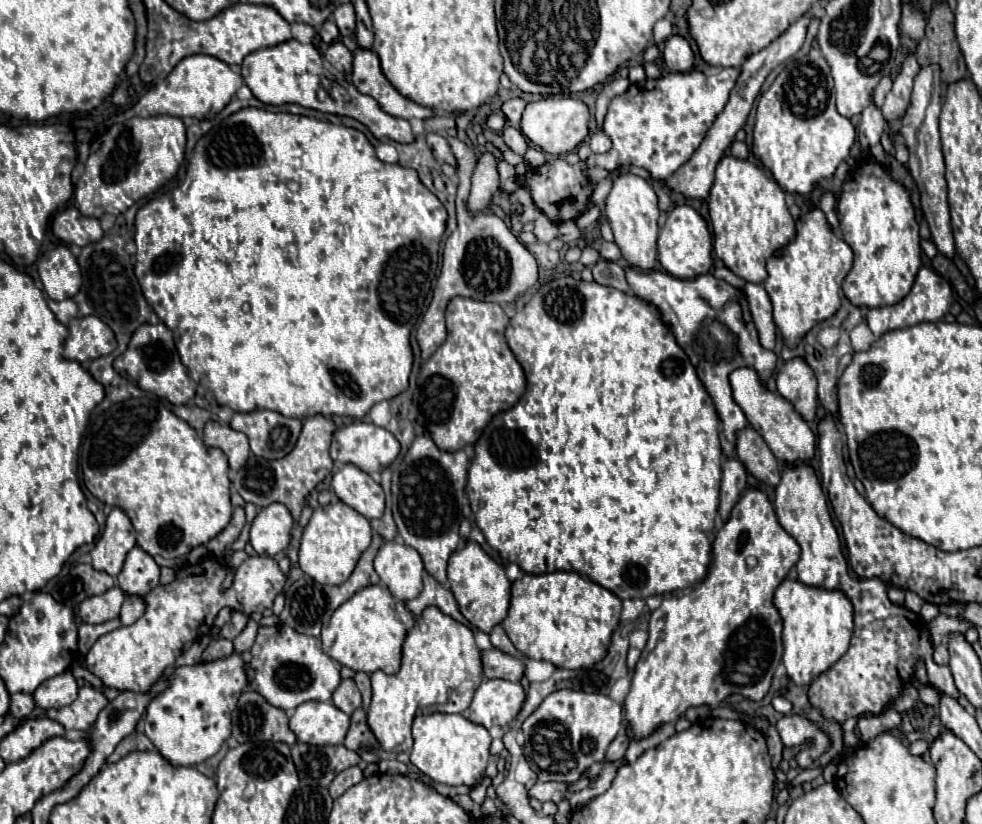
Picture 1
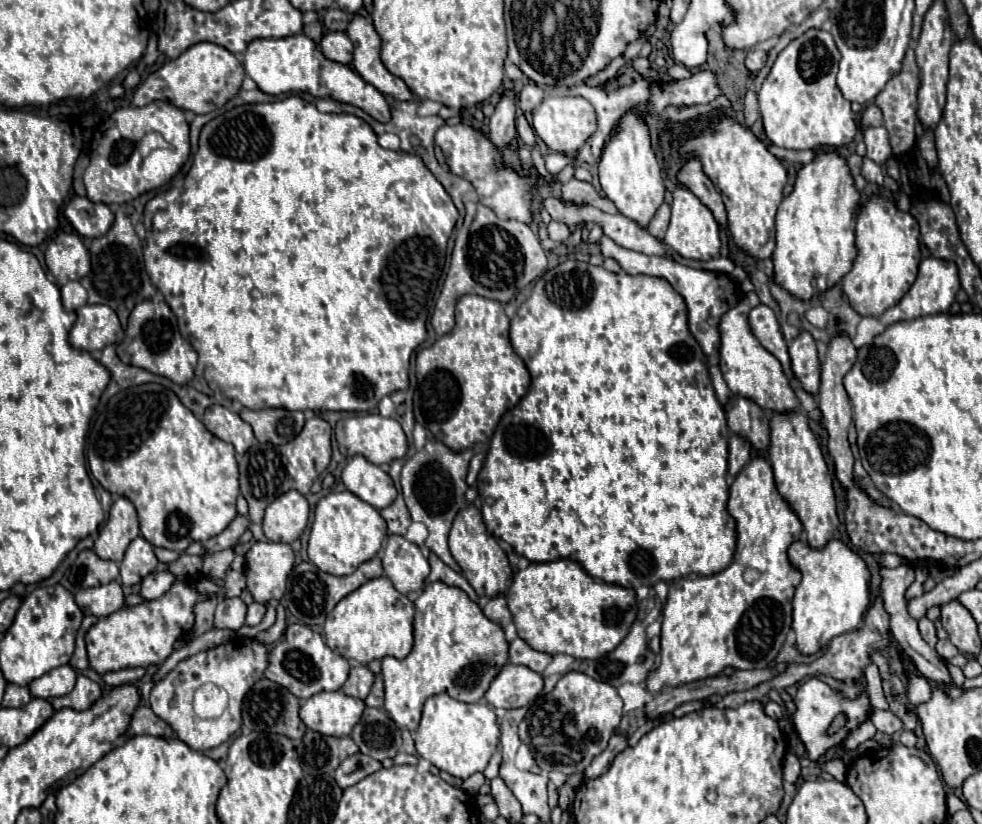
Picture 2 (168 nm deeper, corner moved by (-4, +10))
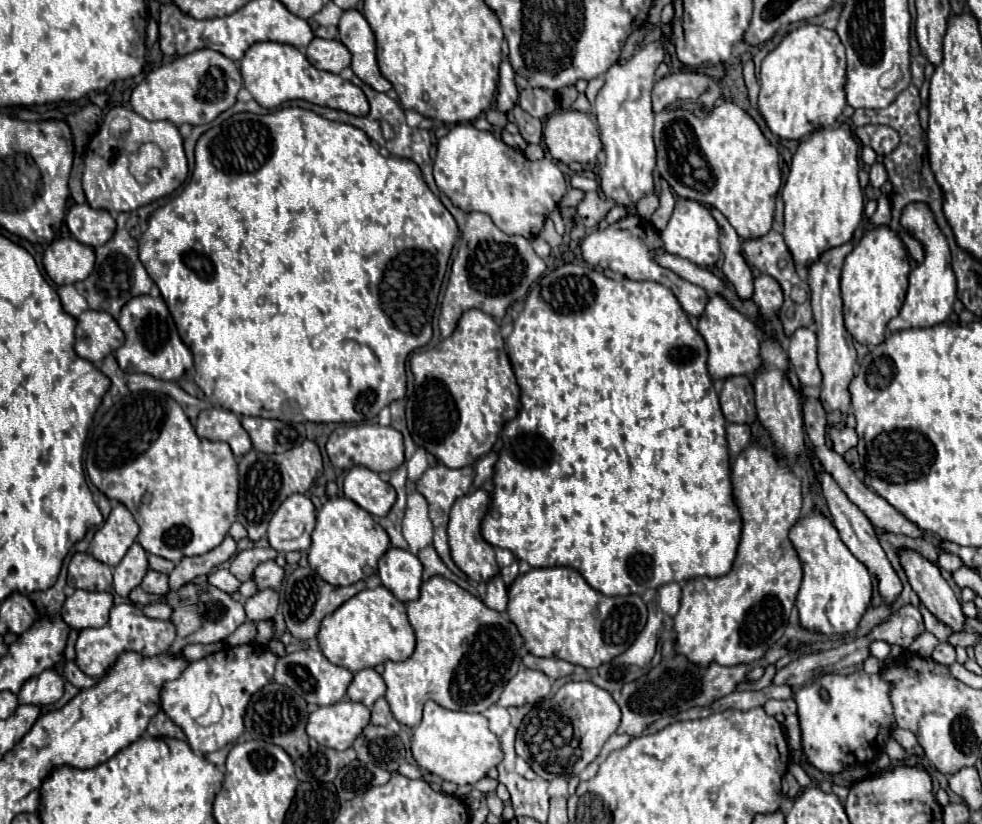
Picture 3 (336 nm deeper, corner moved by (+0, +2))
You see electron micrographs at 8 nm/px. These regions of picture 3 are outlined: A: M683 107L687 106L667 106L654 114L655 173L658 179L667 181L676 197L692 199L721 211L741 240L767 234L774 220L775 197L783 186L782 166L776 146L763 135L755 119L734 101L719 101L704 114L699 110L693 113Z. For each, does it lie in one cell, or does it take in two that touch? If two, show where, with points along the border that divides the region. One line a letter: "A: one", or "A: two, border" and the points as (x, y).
A: one

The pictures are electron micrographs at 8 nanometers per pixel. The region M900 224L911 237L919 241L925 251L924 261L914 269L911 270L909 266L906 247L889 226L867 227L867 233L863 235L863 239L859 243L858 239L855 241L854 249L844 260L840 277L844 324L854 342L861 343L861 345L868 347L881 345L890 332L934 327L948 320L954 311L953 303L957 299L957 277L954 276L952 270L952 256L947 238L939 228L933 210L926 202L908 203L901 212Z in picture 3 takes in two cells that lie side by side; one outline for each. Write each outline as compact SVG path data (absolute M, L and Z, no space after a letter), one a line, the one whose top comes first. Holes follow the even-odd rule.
M926 202L908 203L900 218L901 227L923 246L925 259L914 269L910 270L908 278L908 291L905 301L901 306L899 315L891 319L888 324L888 332L901 330L934 327L948 320L953 310L953 303L957 299L957 277L952 270L952 256L947 238L941 228L933 210Z
M889 226L867 227L863 239L855 241L854 249L844 260L840 277L844 324L854 342L881 345L888 336L888 324L899 315L908 291L911 270L906 247Z

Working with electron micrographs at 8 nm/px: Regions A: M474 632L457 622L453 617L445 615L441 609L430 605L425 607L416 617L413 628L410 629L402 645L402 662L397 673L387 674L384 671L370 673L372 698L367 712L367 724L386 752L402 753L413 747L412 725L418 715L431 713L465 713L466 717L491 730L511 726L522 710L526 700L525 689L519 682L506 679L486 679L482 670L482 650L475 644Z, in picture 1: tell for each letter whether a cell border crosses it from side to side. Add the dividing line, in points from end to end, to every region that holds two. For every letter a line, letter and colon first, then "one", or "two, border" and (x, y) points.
A: two, border (483, 677), (474, 690), (470, 704), (465, 712)

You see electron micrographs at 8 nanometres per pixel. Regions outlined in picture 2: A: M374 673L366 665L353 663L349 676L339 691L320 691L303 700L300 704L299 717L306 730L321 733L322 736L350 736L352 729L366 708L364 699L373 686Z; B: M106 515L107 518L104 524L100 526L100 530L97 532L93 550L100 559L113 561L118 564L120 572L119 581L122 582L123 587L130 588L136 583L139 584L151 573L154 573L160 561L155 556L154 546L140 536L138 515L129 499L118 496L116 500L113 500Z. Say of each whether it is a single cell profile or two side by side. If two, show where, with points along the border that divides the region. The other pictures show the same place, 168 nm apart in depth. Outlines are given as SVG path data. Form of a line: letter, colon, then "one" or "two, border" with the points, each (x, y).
A: two, border (340, 690), (350, 696), (363, 700)
B: two, border (139, 536), (126, 547), (119, 564)

